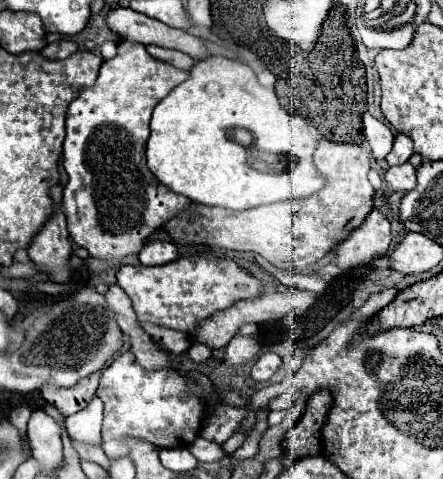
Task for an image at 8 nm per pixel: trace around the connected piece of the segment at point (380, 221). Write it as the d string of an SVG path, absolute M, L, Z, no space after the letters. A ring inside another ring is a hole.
M372 211L368 219L336 247L336 263L340 269L368 265L374 257L384 257L390 249L390 243L390 221L380 211Z

